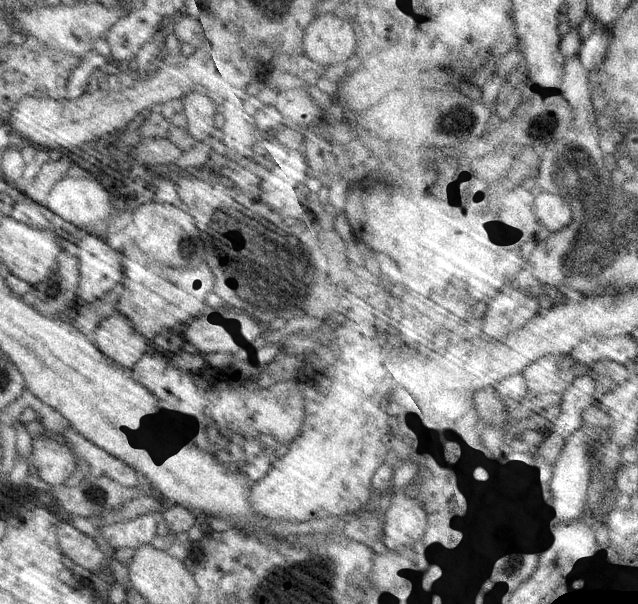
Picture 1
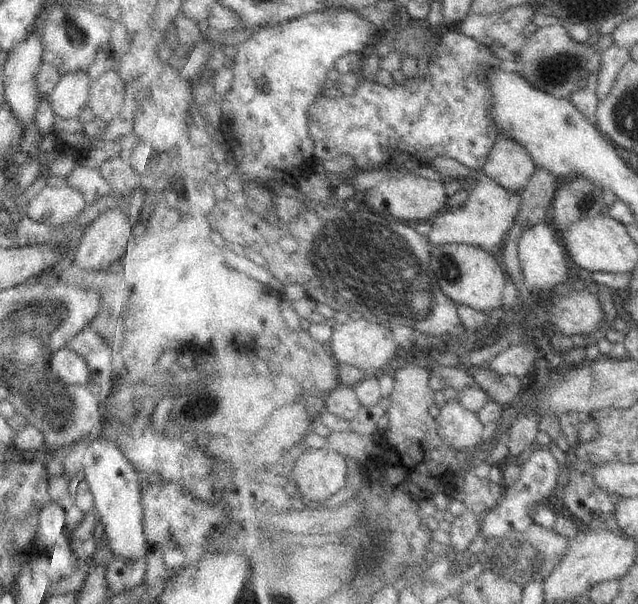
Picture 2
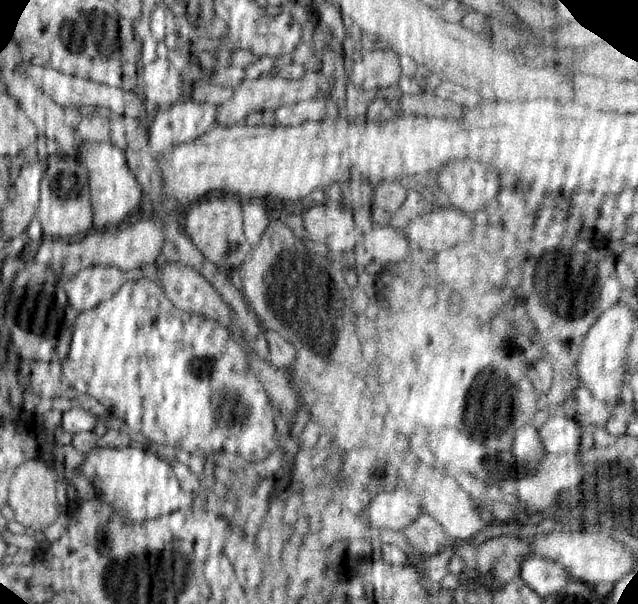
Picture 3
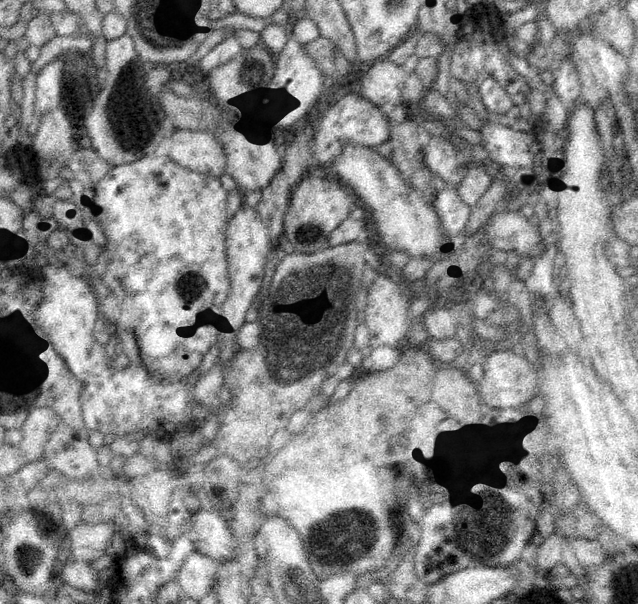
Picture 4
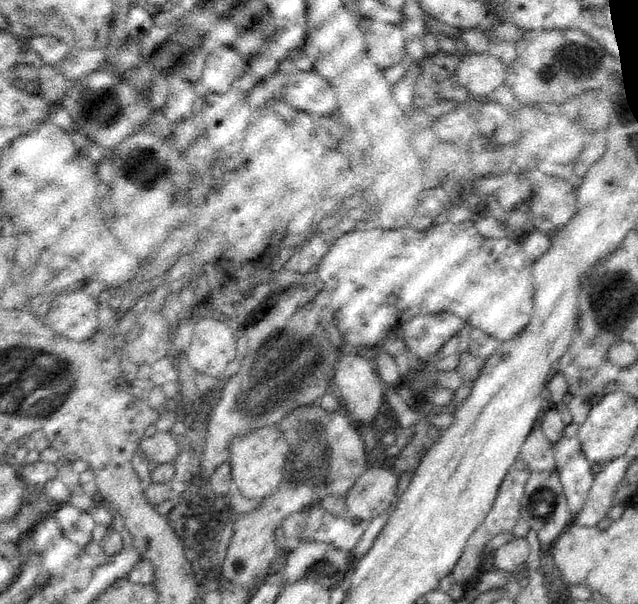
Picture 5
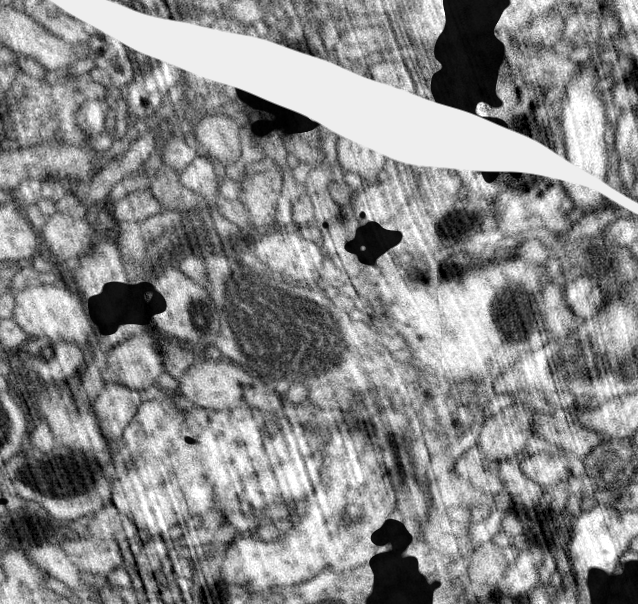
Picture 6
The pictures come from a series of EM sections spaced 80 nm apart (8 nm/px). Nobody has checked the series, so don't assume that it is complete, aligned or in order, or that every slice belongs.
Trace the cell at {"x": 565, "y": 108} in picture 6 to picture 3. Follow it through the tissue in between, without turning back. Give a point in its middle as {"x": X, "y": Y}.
{"x": 602, "y": 368}

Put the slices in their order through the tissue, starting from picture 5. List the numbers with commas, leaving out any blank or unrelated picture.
5, 1, 2, 6, 4, 3

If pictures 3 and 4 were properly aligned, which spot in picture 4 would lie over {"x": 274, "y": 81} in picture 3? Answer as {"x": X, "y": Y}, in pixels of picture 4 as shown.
{"x": 461, "y": 167}

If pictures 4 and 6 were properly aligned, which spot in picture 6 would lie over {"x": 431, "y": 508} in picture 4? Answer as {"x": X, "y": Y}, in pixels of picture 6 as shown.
{"x": 491, "y": 225}

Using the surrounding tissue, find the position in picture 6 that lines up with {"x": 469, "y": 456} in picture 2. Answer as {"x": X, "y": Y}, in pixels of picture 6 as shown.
{"x": 212, "y": 119}

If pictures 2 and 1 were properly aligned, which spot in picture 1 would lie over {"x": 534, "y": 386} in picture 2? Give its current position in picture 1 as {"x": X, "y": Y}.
{"x": 120, "y": 126}

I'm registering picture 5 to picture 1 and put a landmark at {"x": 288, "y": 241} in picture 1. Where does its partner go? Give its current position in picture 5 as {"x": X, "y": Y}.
{"x": 258, "y": 341}

